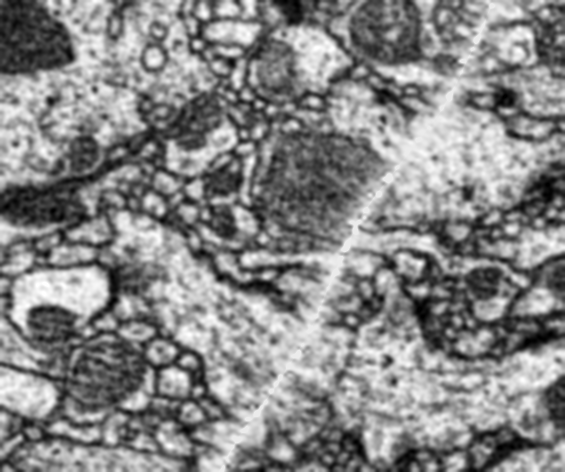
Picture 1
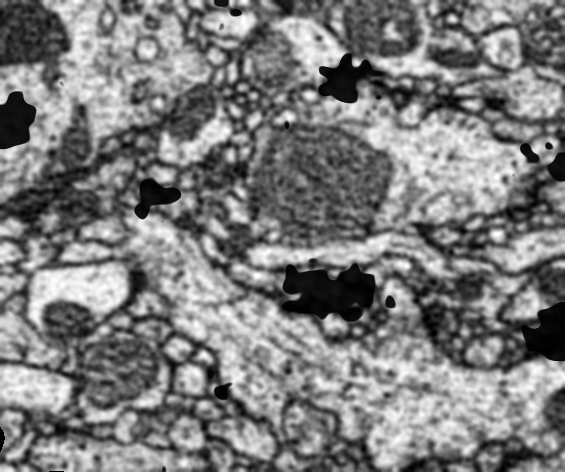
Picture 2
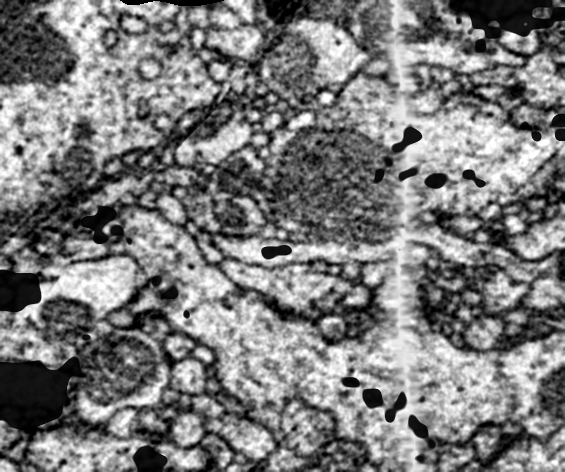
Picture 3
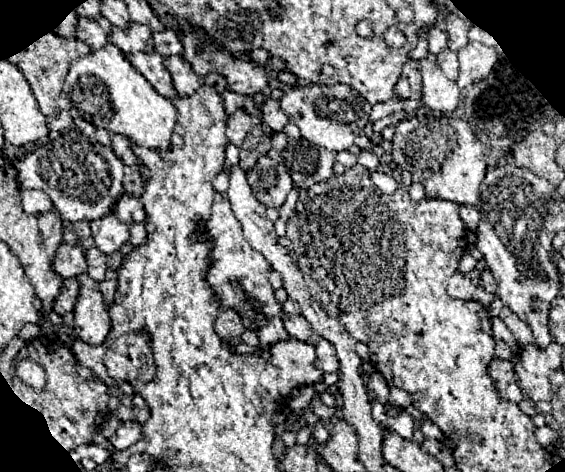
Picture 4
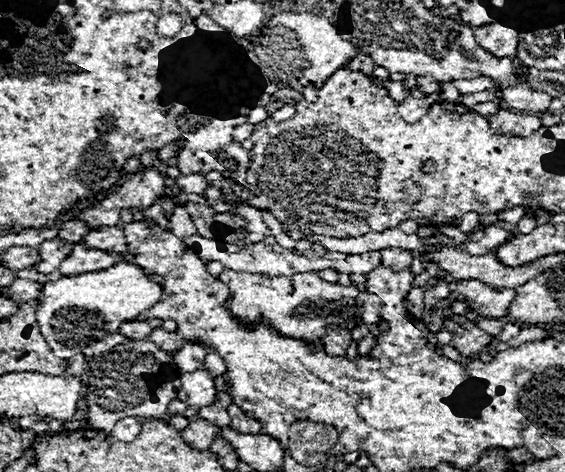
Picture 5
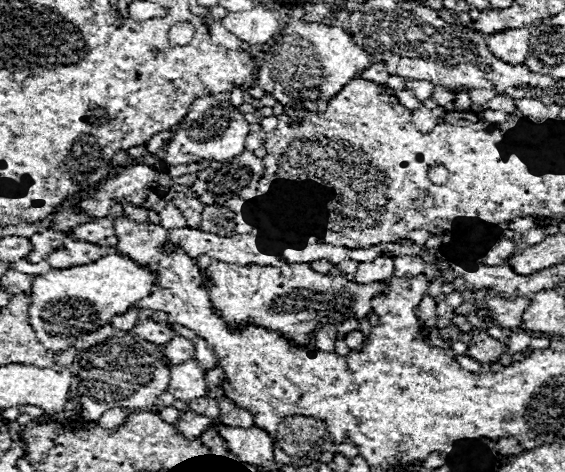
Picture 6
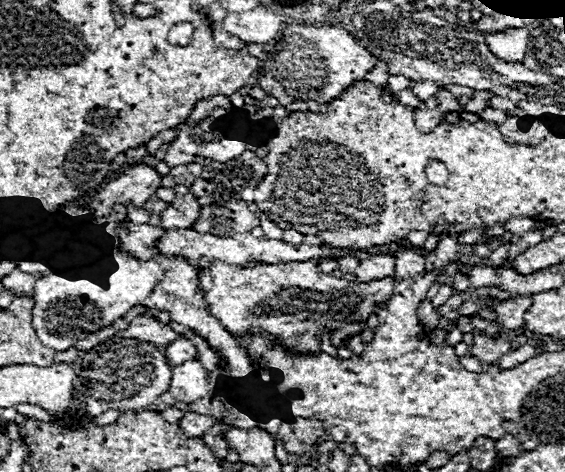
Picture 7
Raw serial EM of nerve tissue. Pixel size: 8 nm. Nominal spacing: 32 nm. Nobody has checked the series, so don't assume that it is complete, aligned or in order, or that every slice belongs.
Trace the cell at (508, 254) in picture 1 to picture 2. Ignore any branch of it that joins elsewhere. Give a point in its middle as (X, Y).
(525, 251)

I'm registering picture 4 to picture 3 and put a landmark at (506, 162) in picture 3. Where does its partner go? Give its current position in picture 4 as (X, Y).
(452, 383)

